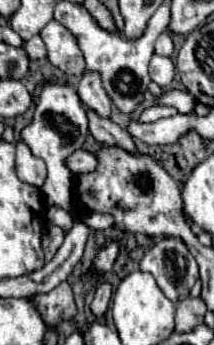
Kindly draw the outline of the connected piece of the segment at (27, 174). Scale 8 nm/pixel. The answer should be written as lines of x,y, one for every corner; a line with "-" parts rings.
17,142
17,176
27,182
33,184
37,188
43,186
45,178
47,178
47,166
41,158
35,158
31,154
31,150
27,150
27,146
23,146
23,142

